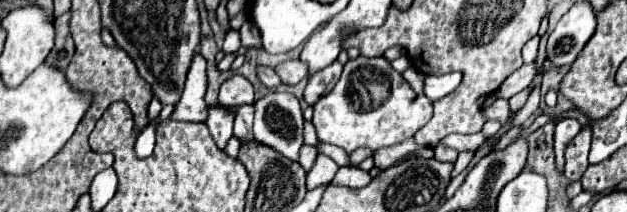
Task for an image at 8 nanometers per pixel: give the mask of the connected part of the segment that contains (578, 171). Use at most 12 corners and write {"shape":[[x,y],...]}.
{"shape":[[583,126],[565,150],[565,177],[587,170],[591,126]]}

